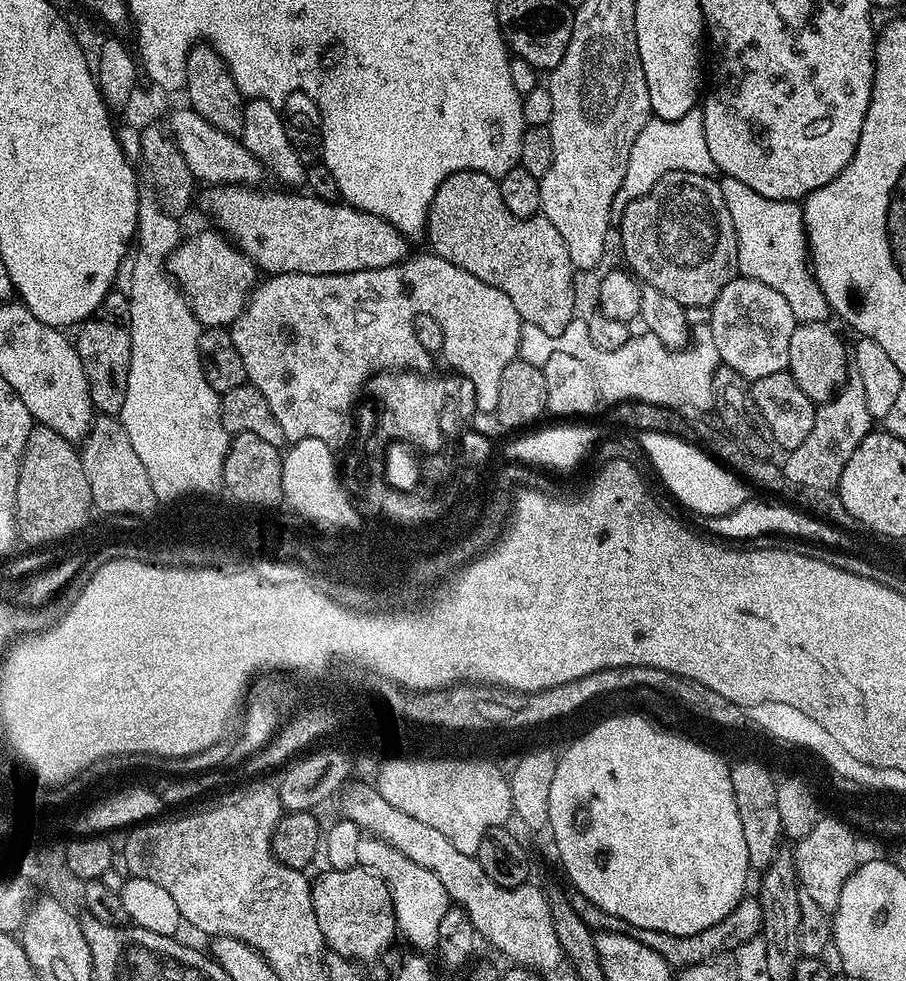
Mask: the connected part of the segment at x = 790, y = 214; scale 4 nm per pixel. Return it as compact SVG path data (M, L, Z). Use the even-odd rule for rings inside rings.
M724 176L719 186L722 198L726 198L726 210L730 210L734 222L739 275L762 282L762 286L770 286L770 290L778 290L778 294L786 298L797 322L827 321L833 311L812 274L803 207L795 200L762 198L758 190L750 190L750 186L738 182L738 178Z

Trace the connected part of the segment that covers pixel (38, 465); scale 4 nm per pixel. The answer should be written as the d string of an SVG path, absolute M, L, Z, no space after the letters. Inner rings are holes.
M33 423L30 434L26 438L26 446L22 450L16 495L16 531L25 545L29 546L33 541L52 541L53 537L71 532L81 524L81 520L84 520L85 512L94 507L90 484L85 483L83 469L80 452L73 441L62 438L62 434L50 430L50 426Z

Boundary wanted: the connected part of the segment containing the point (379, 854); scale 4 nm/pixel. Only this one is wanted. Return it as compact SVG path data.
M367 834L361 835L358 842L358 865L359 867L368 869L375 876L382 877L386 882L386 886L390 890L392 909L396 915L396 926L399 935L401 937L405 936L416 947L413 949L435 949L438 942L438 926L442 923L442 914L446 914L446 910L450 907L450 901L446 890L442 886L442 882L438 882L438 878L434 878L434 874L430 874L430 870L422 870L422 866L418 866L418 862L410 862L410 858L398 854L398 850L394 850L394 846L390 846L386 842L377 840L375 836Z

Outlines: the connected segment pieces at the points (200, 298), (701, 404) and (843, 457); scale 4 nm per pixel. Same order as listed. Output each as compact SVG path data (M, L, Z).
M207 230L181 239L168 256L166 267L204 328L231 326L242 314L258 283L258 269L252 259L219 230Z
M576 318L570 325L571 336L572 345L567 345L567 352L576 355L589 367L599 384L599 395L605 401L608 399L612 406L619 405L622 400L641 400L660 404L664 408L683 410L685 413L704 412L712 408L712 379L716 369L721 367L721 362L718 346L714 346L714 338L710 334L696 345L693 343L679 350L667 348L653 336L632 334L626 346L600 352L594 342L590 342L587 323Z
M855 374L849 375L843 388L826 403L819 405L814 414L814 426L810 429L810 435L802 446L795 448L793 452L787 453L782 460L784 479L789 485L797 484L800 488L809 488L812 492L828 492L839 485L842 478L842 470L846 470L846 462L850 462L850 454L858 450L858 442L866 438L868 432L873 431L874 421L870 409L866 407L866 389L862 386L862 378Z

